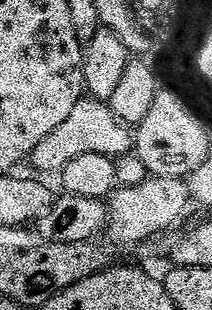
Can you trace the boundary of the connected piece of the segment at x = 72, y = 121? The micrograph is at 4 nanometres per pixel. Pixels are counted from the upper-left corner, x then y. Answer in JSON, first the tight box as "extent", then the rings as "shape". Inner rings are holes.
{"extent":[29,96,133,175],"shape":[[[85,96],[73,108],[73,113],[66,118],[37,148],[32,152],[29,162],[40,170],[38,173],[58,175],[64,168],[65,164],[77,160],[77,156],[109,156],[110,158],[120,158],[122,154],[132,153],[133,134],[124,122],[117,120],[113,116],[110,105],[106,101],[99,101],[96,98]]]}

